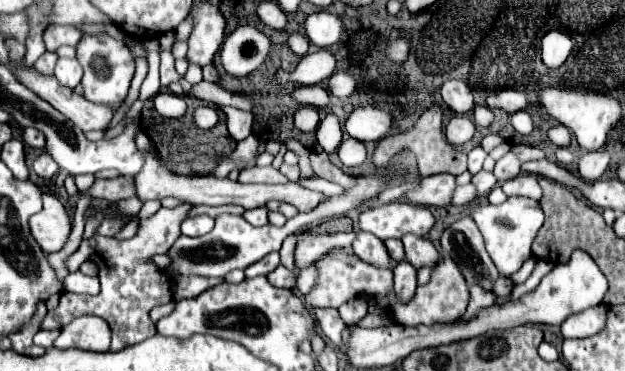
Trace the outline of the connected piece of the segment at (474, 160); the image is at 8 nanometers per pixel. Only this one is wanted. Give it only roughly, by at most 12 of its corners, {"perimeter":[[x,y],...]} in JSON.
{"perimeter":[[482,146],[468,152],[468,172],[476,174],[482,170],[486,152]]}

